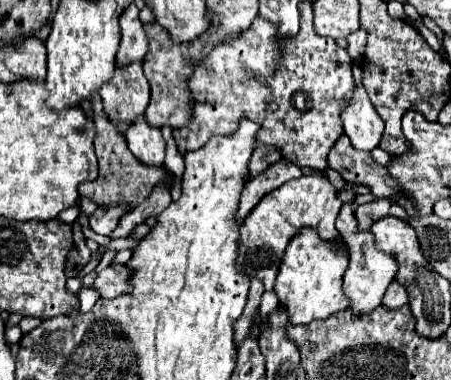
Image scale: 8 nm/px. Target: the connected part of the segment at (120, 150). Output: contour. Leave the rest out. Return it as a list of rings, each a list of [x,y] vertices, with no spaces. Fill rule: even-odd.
[[[95,93],[95,97],[91,97],[91,107],[93,107],[93,121],[95,121],[95,127],[97,127],[95,153],[99,157],[99,177],[95,181],[89,181],[89,183],[79,185],[79,193],[81,195],[89,197],[97,205],[107,205],[107,203],[115,203],[115,201],[127,201],[127,203],[139,205],[139,203],[143,203],[149,197],[149,193],[157,187],[157,183],[163,183],[167,179],[167,185],[173,187],[175,179],[173,179],[171,173],[165,171],[165,167],[155,169],[155,167],[143,165],[127,149],[127,141],[125,141],[123,133],[119,133],[115,129],[115,125],[111,125],[109,117],[105,115],[99,93]],[[141,187],[147,187],[147,189],[141,189]]]

